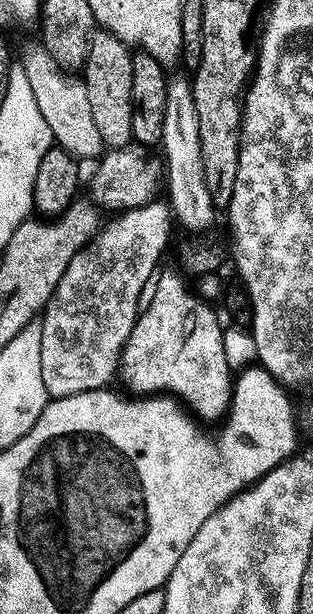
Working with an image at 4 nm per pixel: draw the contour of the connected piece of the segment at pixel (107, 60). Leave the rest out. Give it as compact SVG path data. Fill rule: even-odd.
M100 29L93 32L81 80L106 148L120 148L132 142L132 59L132 50L110 32Z

